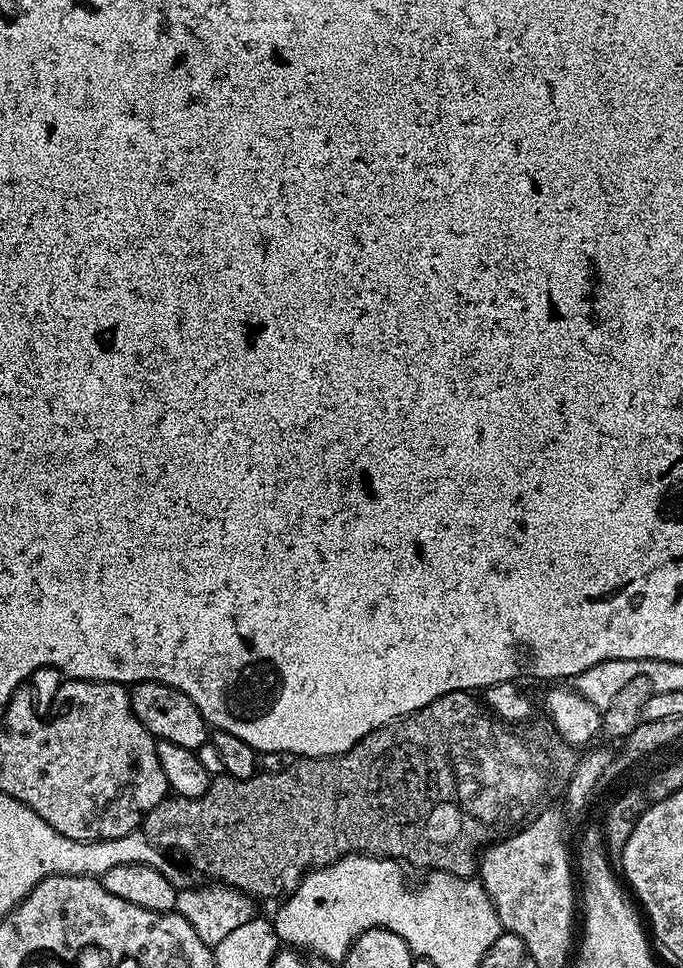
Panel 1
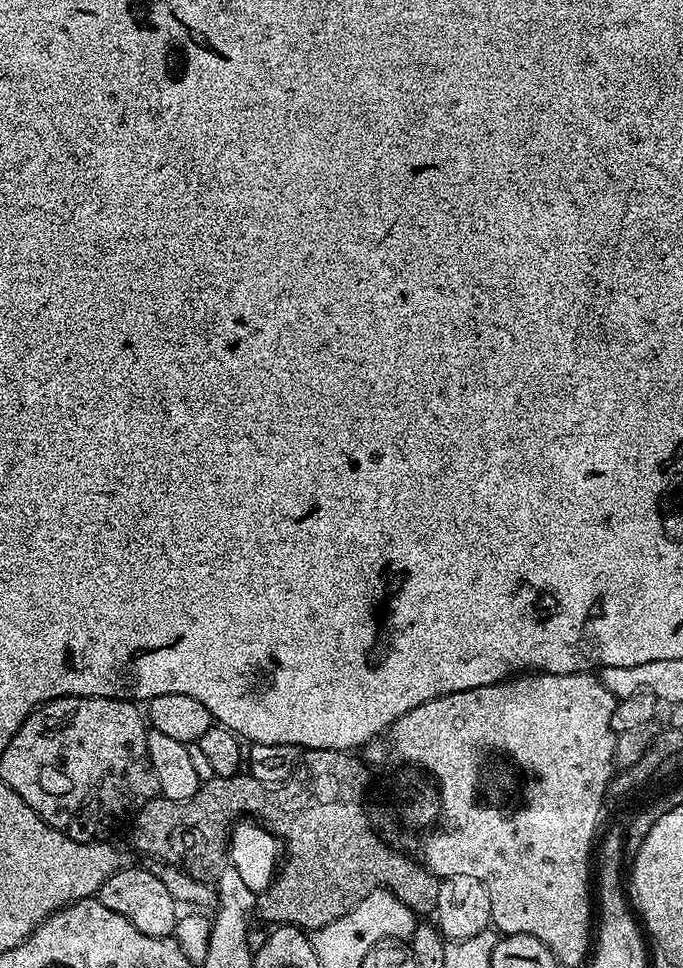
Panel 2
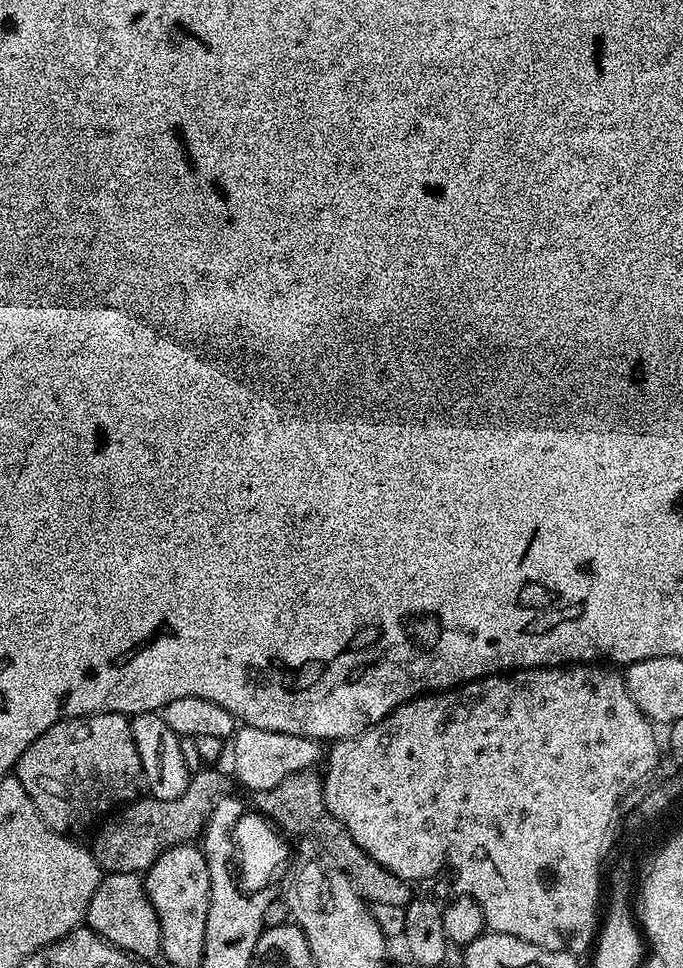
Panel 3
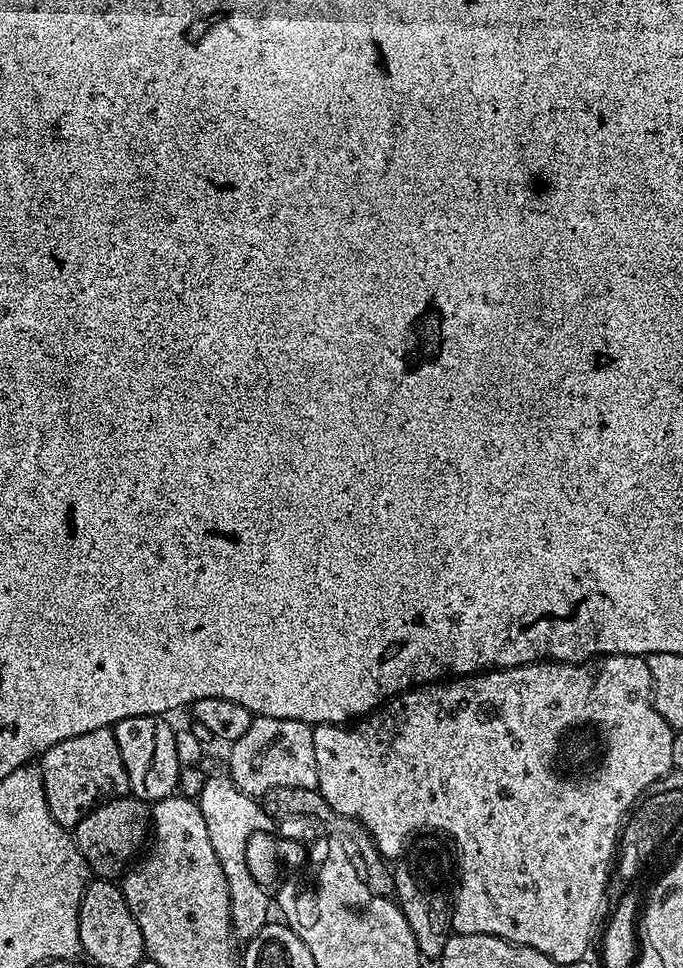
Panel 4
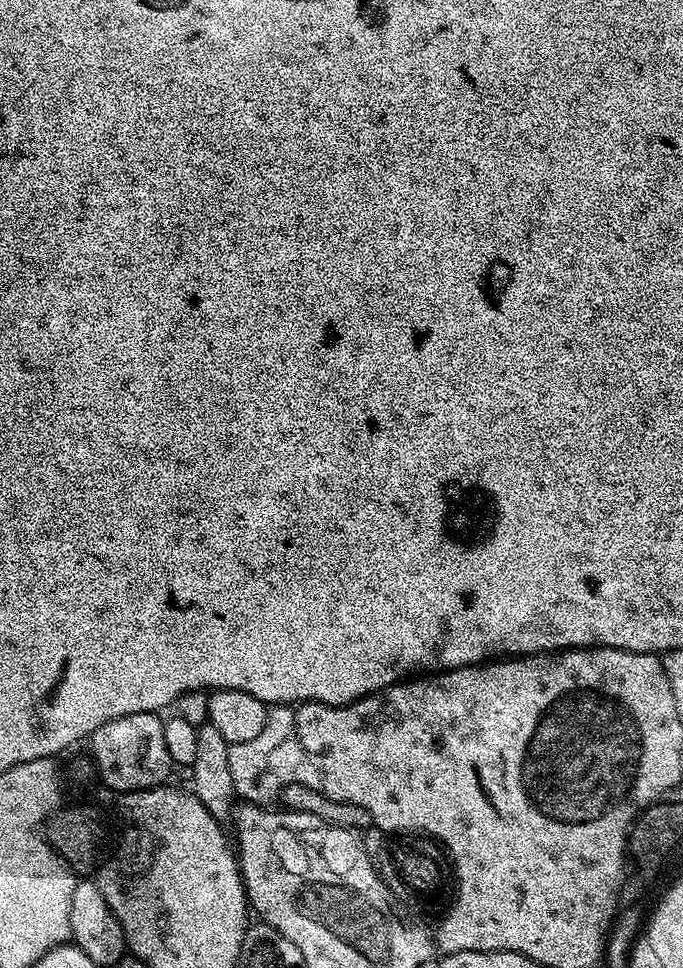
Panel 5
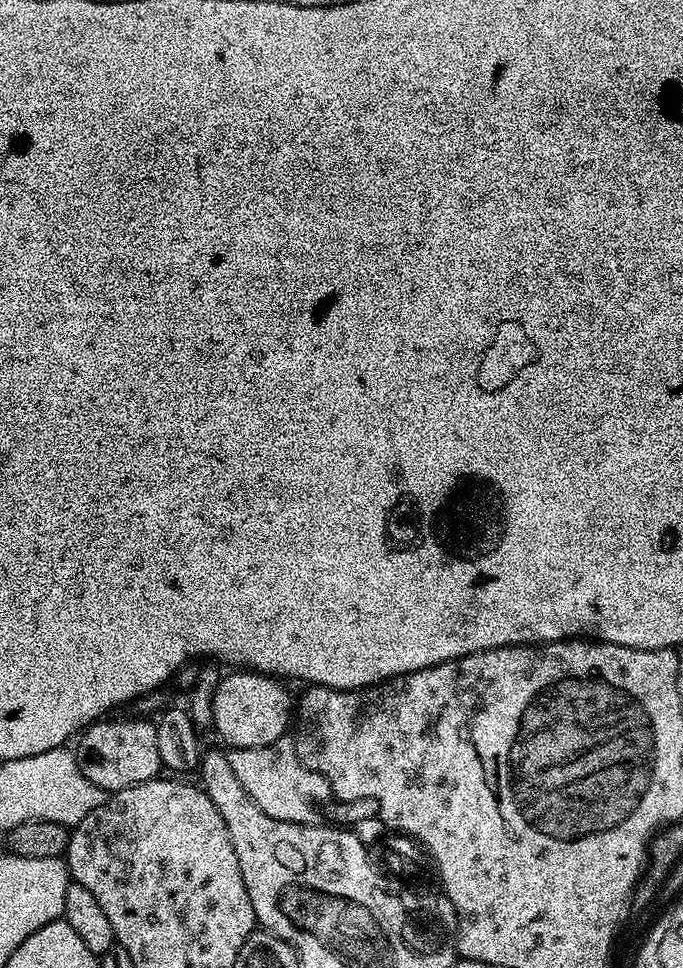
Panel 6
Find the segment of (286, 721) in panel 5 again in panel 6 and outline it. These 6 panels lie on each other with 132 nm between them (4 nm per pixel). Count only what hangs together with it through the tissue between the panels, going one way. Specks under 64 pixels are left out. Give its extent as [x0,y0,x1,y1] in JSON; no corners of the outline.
[227,740,332,824]

